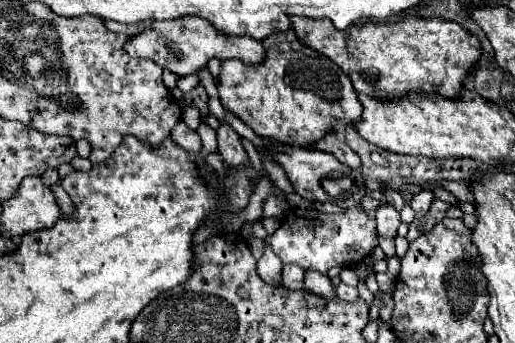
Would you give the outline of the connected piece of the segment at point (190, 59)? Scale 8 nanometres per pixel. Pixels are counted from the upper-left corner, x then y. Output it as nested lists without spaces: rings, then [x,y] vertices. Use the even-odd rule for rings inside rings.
[[[199,17],[155,21],[149,27],[149,31],[141,31],[139,35],[129,37],[129,41],[125,43],[125,51],[131,57],[149,57],[157,61],[157,65],[161,65],[163,69],[171,69],[173,73],[181,77],[203,69],[211,57],[217,57],[221,61],[239,59],[245,65],[261,63],[265,57],[261,41],[251,39],[251,37],[221,37],[221,33],[217,33],[207,21],[201,21]]]

